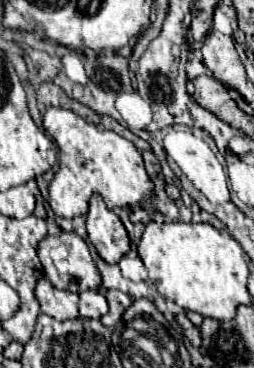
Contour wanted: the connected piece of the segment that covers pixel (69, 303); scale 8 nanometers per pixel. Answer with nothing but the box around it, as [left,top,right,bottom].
[35,277,79,321]

